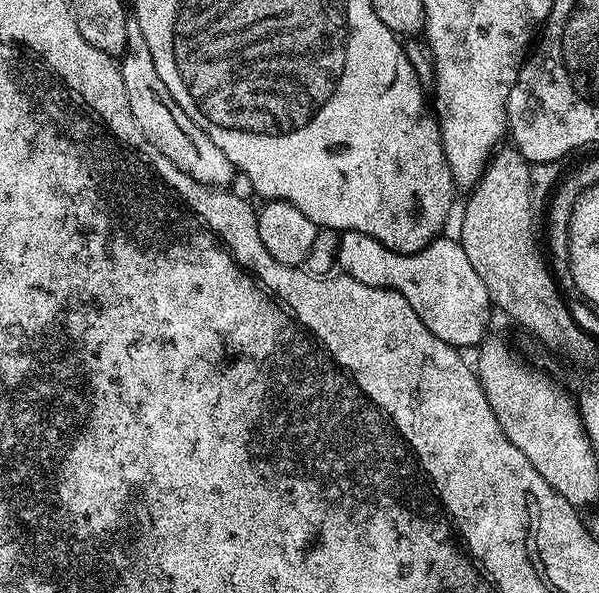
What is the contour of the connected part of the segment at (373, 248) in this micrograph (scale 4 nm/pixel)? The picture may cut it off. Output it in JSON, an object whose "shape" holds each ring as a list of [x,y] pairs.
{"shape":[[[346,230],[341,233],[340,237],[337,267],[341,273],[354,280],[359,280],[360,284],[400,292],[408,301],[408,304],[411,305],[412,310],[416,312],[416,316],[423,320],[424,326],[434,336],[440,337],[440,340],[457,350],[464,350],[464,347],[474,344],[475,346],[479,345],[485,339],[486,335],[484,334],[490,320],[492,303],[487,294],[487,288],[484,287],[484,282],[477,275],[472,264],[469,263],[461,241],[439,236],[419,252],[399,254],[397,250],[384,247],[384,244],[380,244],[378,240],[373,239],[366,233]]]}

